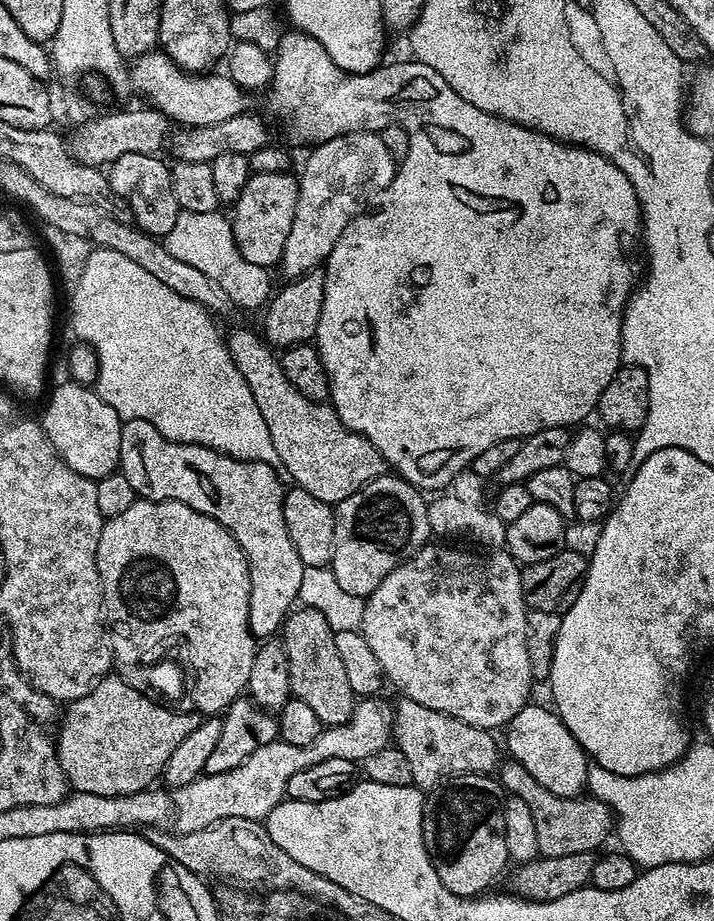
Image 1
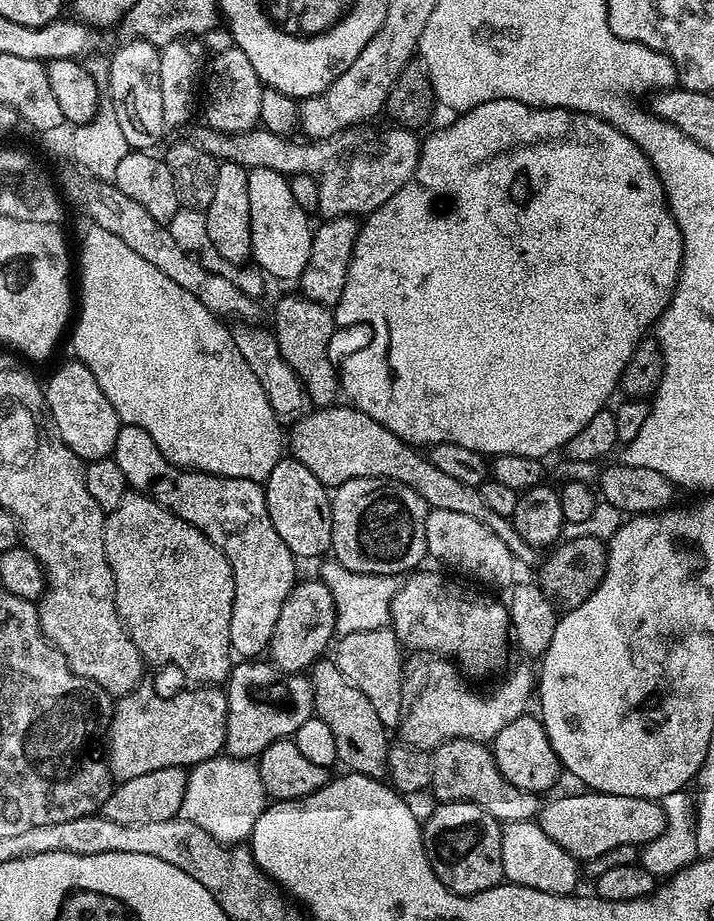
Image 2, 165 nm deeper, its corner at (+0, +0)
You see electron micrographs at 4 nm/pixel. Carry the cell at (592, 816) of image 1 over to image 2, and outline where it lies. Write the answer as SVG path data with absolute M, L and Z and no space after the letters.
M579 790L573 796L560 796L543 805L538 817L538 823L542 830L546 830L549 838L554 838L566 854L573 856L577 862L587 862L598 858L598 854L606 853L616 846L627 843L639 846L654 842L656 838L667 829L667 818L661 801L647 800L646 798L630 798L626 794L602 794L591 790Z

